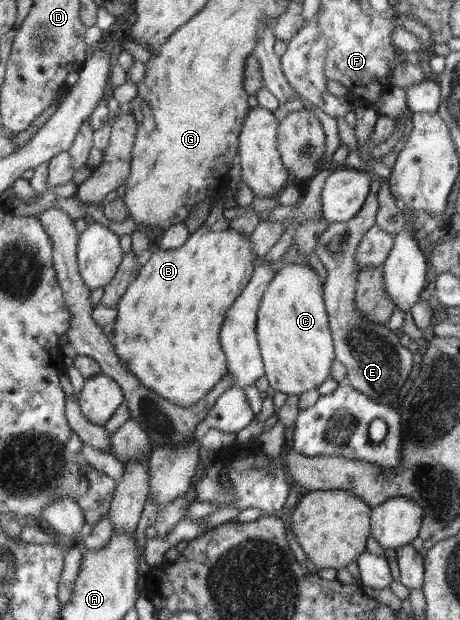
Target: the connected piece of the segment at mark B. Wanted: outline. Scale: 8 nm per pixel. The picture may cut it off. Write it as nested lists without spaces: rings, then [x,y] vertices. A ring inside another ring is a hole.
[[[218,200],[203,225],[191,233],[181,247],[155,249],[153,255],[143,262],[115,310],[115,353],[145,389],[181,407],[196,404],[227,374],[226,353],[221,347],[219,329],[254,271],[253,259],[256,256],[251,251],[250,239],[229,226],[230,220],[223,216],[223,210],[223,200]]]

